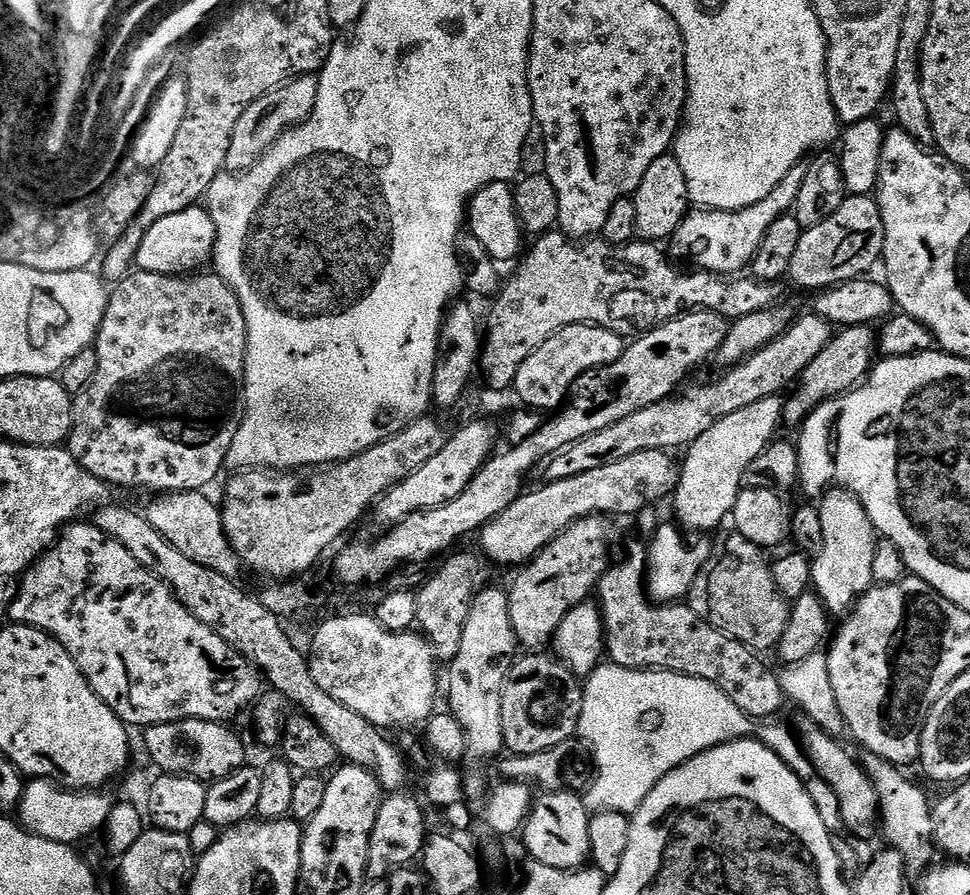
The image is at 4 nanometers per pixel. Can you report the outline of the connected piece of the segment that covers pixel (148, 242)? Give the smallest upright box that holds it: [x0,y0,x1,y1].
[135,206,216,276]

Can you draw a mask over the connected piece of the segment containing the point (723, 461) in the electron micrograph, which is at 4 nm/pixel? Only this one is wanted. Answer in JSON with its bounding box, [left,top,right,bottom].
[674,395,785,534]

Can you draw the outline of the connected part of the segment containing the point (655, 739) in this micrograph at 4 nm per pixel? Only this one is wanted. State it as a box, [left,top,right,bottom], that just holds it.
[579,662,813,814]

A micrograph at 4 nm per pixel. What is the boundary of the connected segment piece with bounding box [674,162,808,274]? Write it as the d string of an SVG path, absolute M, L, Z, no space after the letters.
M801 162L795 164L762 198L762 202L754 202L754 206L746 206L737 212L727 212L726 210L692 210L684 217L680 224L680 229L676 232L674 243L682 251L688 252L688 256L693 260L695 267L702 272L715 272L717 274L740 274L740 272L751 265L754 254L766 234L770 230L770 222L778 222L780 216L789 215L792 212L794 202L798 198L798 189L802 186L802 181L806 179L808 164Z

